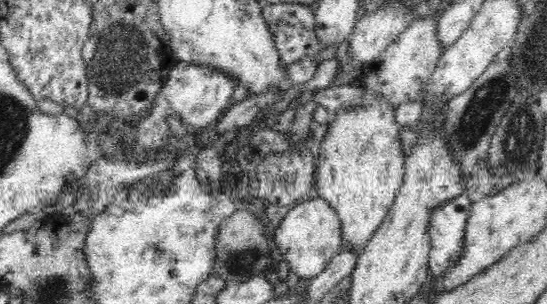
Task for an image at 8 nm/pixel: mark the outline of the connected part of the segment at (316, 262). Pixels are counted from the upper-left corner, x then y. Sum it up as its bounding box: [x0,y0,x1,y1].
[276,195,345,279]

